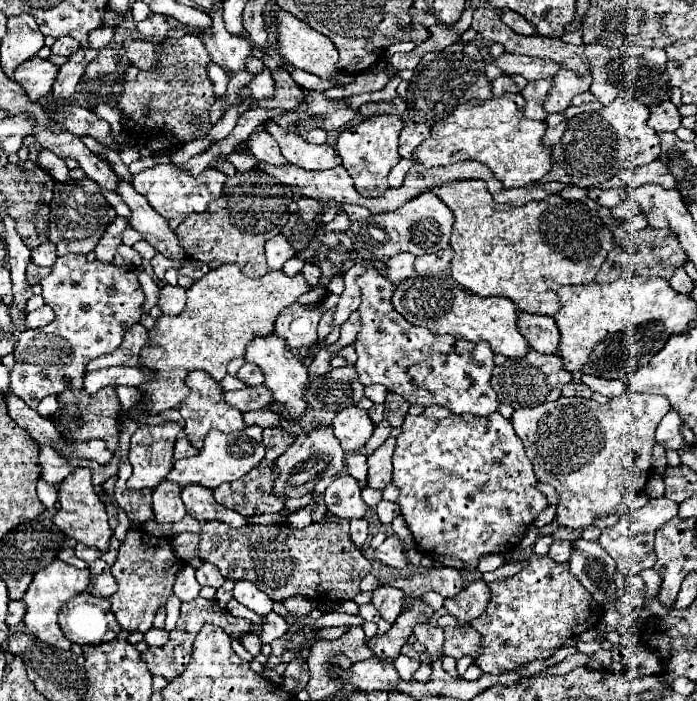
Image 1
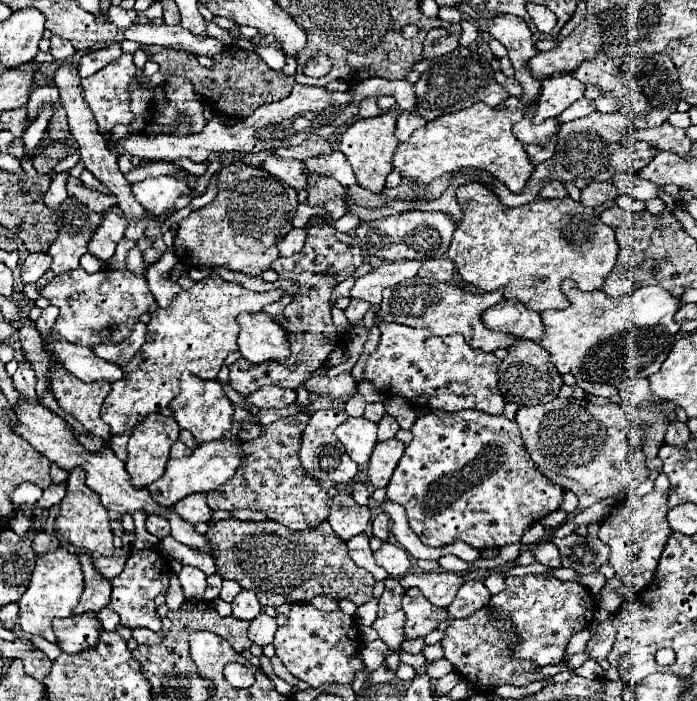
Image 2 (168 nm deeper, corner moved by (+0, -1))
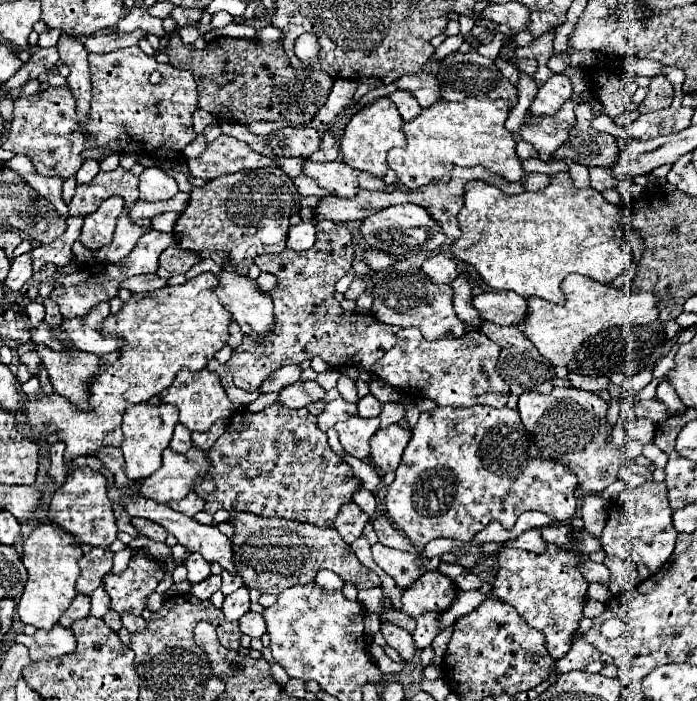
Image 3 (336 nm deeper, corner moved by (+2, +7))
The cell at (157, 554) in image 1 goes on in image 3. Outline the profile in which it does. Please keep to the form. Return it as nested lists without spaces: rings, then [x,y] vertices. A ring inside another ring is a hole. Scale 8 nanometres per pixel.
[[[134,554],[122,574],[106,574],[104,590],[112,598],[110,608],[118,614],[140,616],[146,608],[146,598],[164,578],[162,566],[144,554]]]

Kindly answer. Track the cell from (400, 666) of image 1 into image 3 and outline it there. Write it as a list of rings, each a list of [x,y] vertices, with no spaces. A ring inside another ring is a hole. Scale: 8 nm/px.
[[[430,612],[430,614],[424,614],[424,616],[418,616],[416,618],[416,630],[412,632],[412,638],[414,638],[414,646],[416,646],[416,652],[428,648],[432,644],[432,640],[436,638],[438,634],[438,614]]]

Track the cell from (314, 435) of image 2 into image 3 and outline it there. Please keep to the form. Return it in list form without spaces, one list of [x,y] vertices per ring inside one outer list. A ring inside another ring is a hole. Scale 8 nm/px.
[[[336,398],[332,402],[326,402],[326,408],[318,414],[318,428],[322,432],[326,432],[328,428],[332,428],[338,420],[346,420],[350,416],[356,416],[356,404],[346,402],[344,398]]]

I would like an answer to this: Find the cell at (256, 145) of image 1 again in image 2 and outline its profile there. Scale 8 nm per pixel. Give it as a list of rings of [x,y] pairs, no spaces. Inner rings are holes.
[[[270,154],[264,160],[262,166],[272,176],[276,176],[282,182],[286,182],[288,186],[292,186],[294,190],[306,190],[308,188],[308,176],[310,176],[310,172],[304,166],[304,162],[300,162],[300,160],[282,160],[276,154]]]

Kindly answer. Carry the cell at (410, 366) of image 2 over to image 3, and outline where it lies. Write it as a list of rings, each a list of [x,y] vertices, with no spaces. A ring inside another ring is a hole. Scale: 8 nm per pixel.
[[[396,328],[396,344],[372,366],[372,372],[386,384],[412,392],[420,398],[430,398],[438,406],[474,406],[486,404],[504,408],[508,400],[508,386],[496,372],[500,350],[486,334],[478,330],[466,332],[462,338],[446,334],[438,340],[426,340],[418,328]]]

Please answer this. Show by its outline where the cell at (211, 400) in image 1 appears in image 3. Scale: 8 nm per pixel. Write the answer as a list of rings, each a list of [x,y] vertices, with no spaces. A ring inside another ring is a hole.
[[[182,368],[172,386],[166,388],[162,394],[160,394],[162,402],[166,404],[172,404],[180,410],[180,424],[184,424],[188,430],[196,430],[196,432],[208,432],[210,426],[218,420],[218,418],[226,418],[230,414],[234,414],[234,404],[230,402],[230,398],[226,396],[220,380],[218,380],[218,374],[216,372],[210,372],[210,370],[202,370],[202,372],[190,372],[186,368]]]

